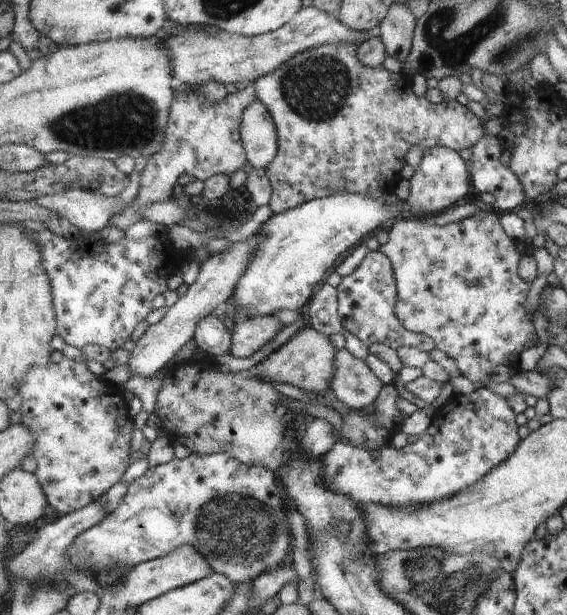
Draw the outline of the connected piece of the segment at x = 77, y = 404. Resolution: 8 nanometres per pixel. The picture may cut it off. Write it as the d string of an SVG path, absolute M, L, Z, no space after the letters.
M64 357L59 363L50 362L42 367L30 367L24 381L18 387L18 395L21 398L21 423L24 423L36 437L33 455L38 463L36 477L43 487L48 503L62 516L80 511L96 502L123 479L124 473L131 466L130 447L135 425L134 419L130 417L130 404L121 391L122 389L110 381L92 373L85 361L74 361Z

